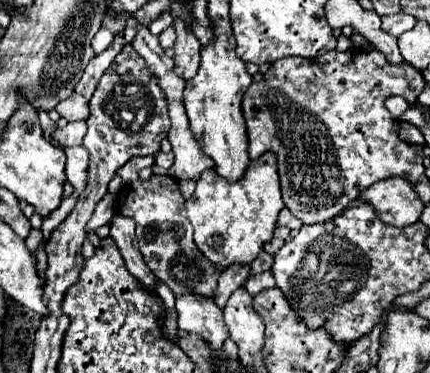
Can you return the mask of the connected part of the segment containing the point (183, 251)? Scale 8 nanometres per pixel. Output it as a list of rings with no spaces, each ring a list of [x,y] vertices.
[[[152,175],[148,181],[138,179],[126,183],[118,191],[116,201],[118,211],[136,221],[136,239],[146,265],[162,283],[166,283],[172,289],[174,297],[180,295],[214,297],[220,277],[216,269],[220,267],[212,265],[206,257],[200,257],[200,251],[196,249],[196,243],[192,239],[192,223],[180,215],[184,195],[180,193],[176,179],[172,179],[170,175]]]

